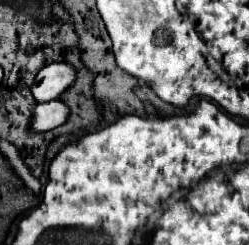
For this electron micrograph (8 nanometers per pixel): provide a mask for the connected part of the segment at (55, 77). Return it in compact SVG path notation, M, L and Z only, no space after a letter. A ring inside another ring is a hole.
M51 62L43 70L39 70L31 92L35 100L47 102L59 98L71 84L75 82L75 68L65 62Z

